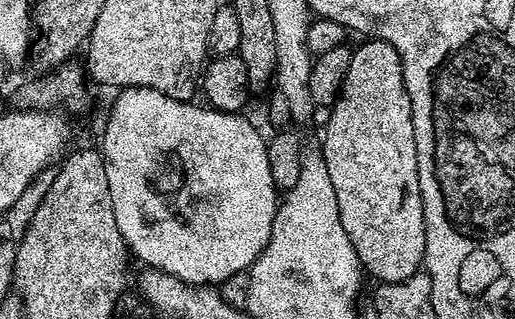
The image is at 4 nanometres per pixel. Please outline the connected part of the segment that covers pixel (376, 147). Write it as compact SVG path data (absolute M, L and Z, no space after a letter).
M389 38L370 39L350 52L348 73L334 106L329 108L326 136L320 154L336 189L336 205L340 209L340 225L356 249L367 276L375 275L378 283L395 283L412 277L423 266L426 257L426 226L420 193L420 173L416 161L414 114L404 85L402 58Z

